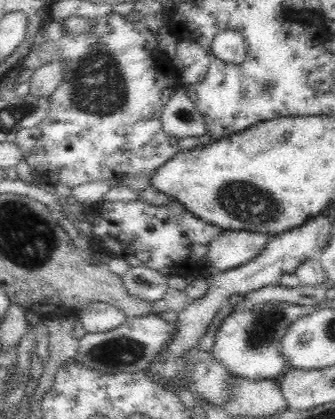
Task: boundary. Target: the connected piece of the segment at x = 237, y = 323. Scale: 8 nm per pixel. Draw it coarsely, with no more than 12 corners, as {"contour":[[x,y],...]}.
{"contour":[[267,302],[222,318],[211,350],[239,378],[288,368],[281,339],[317,306]]}

